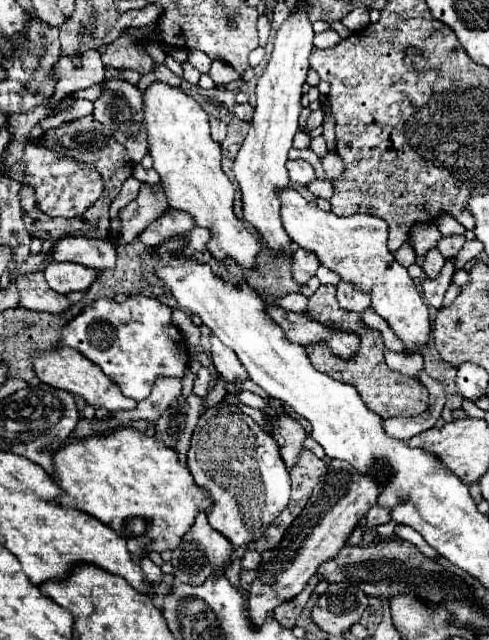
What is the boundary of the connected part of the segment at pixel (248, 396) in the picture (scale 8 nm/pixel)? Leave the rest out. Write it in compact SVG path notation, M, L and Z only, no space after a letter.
M240 390L240 402L242 404L246 404L246 406L252 406L252 408L266 408L266 402L264 402L264 398L260 398L258 394L252 394L252 392L248 392L248 390Z

